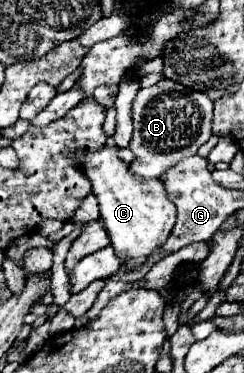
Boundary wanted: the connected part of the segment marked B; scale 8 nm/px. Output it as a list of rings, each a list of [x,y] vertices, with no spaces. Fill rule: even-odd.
[[[162,78],[152,88],[140,88],[132,104],[134,132],[128,148],[136,158],[130,162],[130,174],[140,178],[158,178],[182,158],[194,156],[212,134],[212,110],[214,104],[206,94],[168,78]]]

